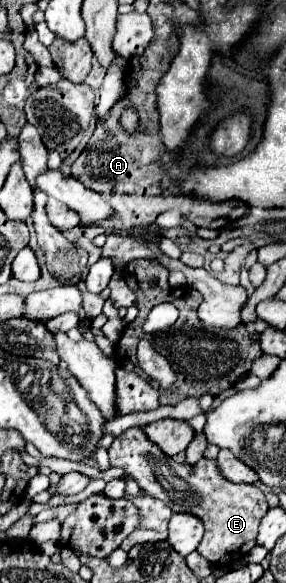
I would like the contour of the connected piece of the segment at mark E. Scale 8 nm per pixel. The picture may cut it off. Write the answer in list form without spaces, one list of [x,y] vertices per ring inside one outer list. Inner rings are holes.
[[[131,427],[117,435],[109,447],[111,467],[121,467],[129,477],[133,477],[139,487],[167,503],[173,511],[195,513],[205,523],[205,535],[197,551],[213,565],[224,565],[236,560],[237,554],[247,555],[257,543],[257,527],[267,513],[267,501],[261,489],[247,483],[233,483],[219,473],[215,459],[201,459],[195,465],[177,463],[167,457],[159,445],[155,445],[141,427]]]

